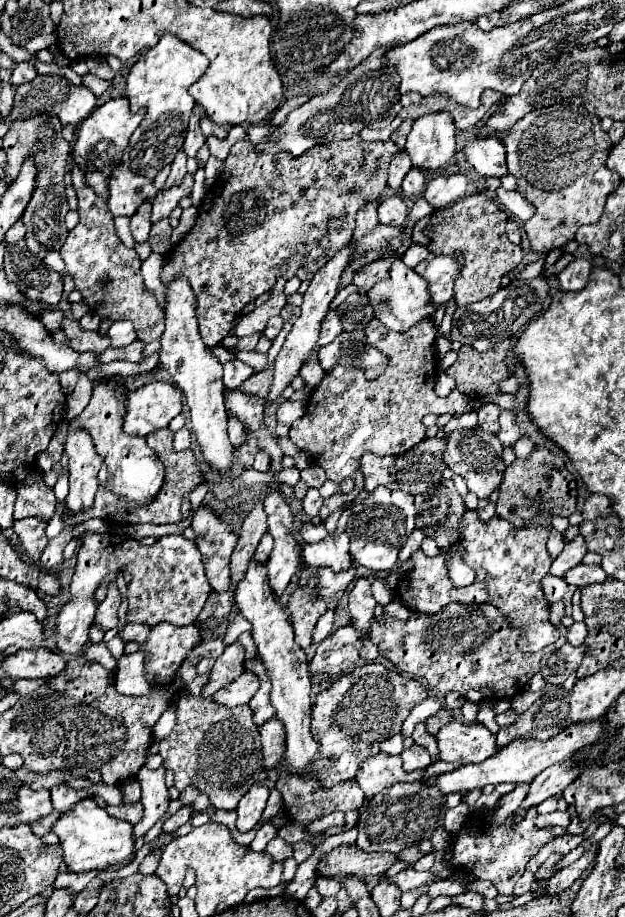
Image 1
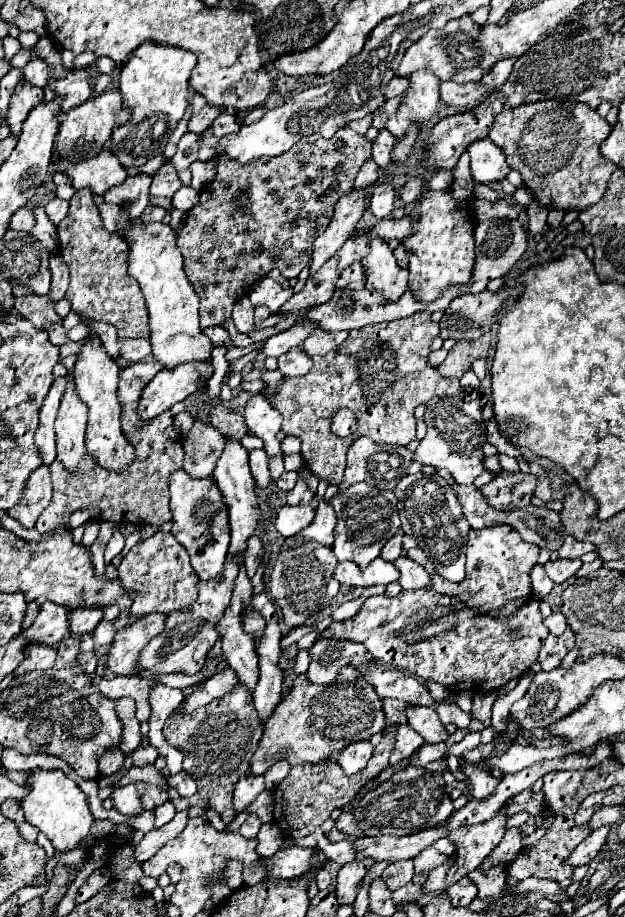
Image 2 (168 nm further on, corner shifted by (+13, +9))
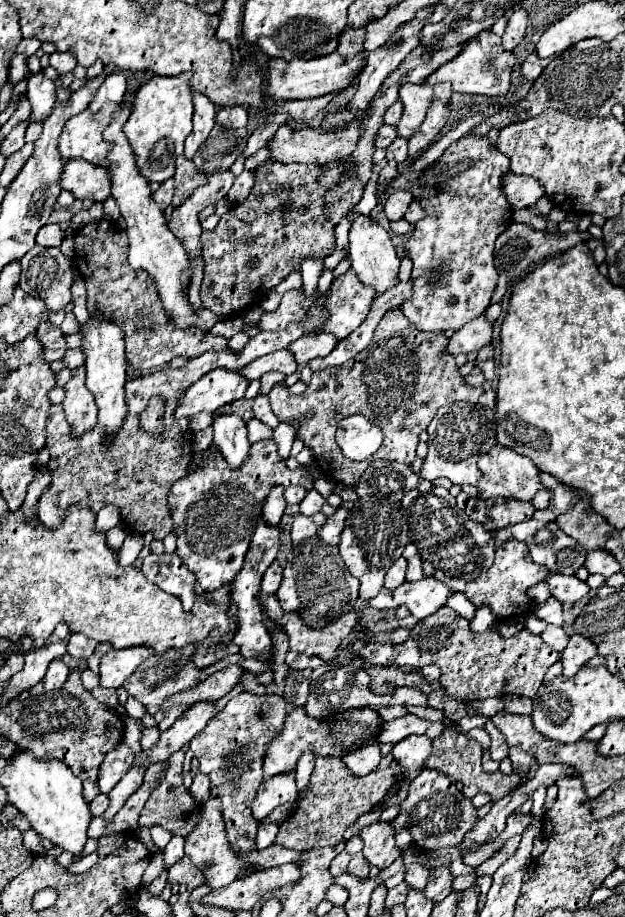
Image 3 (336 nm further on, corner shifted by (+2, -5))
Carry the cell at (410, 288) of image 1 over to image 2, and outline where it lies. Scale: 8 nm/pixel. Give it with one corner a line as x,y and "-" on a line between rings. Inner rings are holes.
372,239
370,253
362,261
366,269
366,289
376,289
382,293
386,303
394,303
402,297
408,287
408,269
400,267
394,259
392,249
386,241

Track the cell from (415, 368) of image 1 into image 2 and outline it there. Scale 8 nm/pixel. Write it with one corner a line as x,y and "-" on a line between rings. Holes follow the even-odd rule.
416,313
396,321
384,321
374,325
364,325
360,329
352,329
344,345
326,353
324,357
314,357
312,369
302,377
284,377
280,381
276,399
272,405
282,413
282,431
286,435
300,437
302,441
302,457
306,467
328,485
340,485
346,467
346,451
354,437
366,435
374,443
388,443
388,445
408,445
416,439
416,417
414,409
420,403
428,403
432,397
460,397
460,383
458,379
440,377
440,373
428,363
430,343
440,333
438,323
430,319
428,313
-
340,409
352,409
358,421
358,431
350,439
340,439
332,433
332,417

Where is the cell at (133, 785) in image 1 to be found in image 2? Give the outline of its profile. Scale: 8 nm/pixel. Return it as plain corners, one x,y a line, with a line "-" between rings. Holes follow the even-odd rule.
136,782
135,786
145,810
153,810
168,800
168,794
155,784

